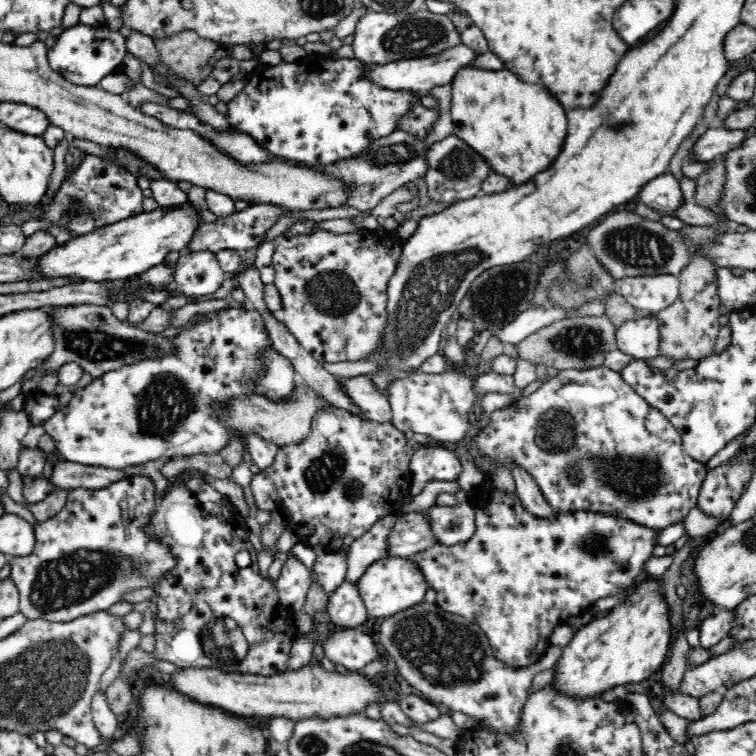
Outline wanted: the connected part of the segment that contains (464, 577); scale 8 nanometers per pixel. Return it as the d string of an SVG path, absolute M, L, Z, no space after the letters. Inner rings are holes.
M486 477L482 486L476 485L466 493L472 494L464 496L464 501L468 501L472 505L472 509L476 512L476 530L474 530L474 536L466 542L458 542L452 546L444 545L439 541L430 546L428 550L422 550L414 556L408 556L408 559L412 559L412 562L416 563L416 566L420 567L426 581L428 581L429 588L433 588L437 592L436 603L442 610L462 616L468 620L477 624L488 637L491 644L494 656L498 660L506 663L510 667L514 668L526 668L529 664L536 664L547 651L549 647L548 638L554 628L560 628L560 625L568 625L571 623L575 616L590 615L593 616L597 612L596 601L600 598L606 598L606 596L614 596L614 594L627 593L630 588L634 588L636 584L642 582L647 576L643 572L643 564L650 558L653 548L658 545L655 544L656 535L660 534L660 531L653 528L646 528L645 526L632 523L622 519L620 517L612 516L610 513L594 513L588 512L588 510L575 511L570 513L556 513L553 518L550 519L538 519L532 515L532 513L526 512L526 509L522 506L520 500L518 500L517 493L510 495L504 491L498 491L496 488L492 488L489 484L491 482L490 477Z

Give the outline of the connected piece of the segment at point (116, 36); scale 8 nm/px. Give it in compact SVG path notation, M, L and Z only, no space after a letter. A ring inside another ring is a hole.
M76 23L65 28L56 37L52 48L47 48L47 59L54 72L80 86L98 86L99 80L121 69L122 59L127 52L126 39L118 31L111 30L107 24L89 26Z

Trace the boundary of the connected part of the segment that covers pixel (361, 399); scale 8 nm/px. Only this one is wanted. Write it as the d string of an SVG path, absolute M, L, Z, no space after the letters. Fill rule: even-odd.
M368 375L354 376L345 382L341 378L339 380L348 397L352 397L354 405L358 406L358 410L362 411L362 415L367 419L378 424L388 424L393 420L391 404L386 393L378 391Z

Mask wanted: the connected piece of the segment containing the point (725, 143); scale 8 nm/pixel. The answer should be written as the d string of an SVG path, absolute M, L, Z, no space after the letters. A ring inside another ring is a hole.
M717 124L713 125L699 136L693 145L690 159L707 164L714 158L724 156L725 153L737 147L743 140L746 140L746 137L750 136L752 134L747 134L745 129L726 130Z

